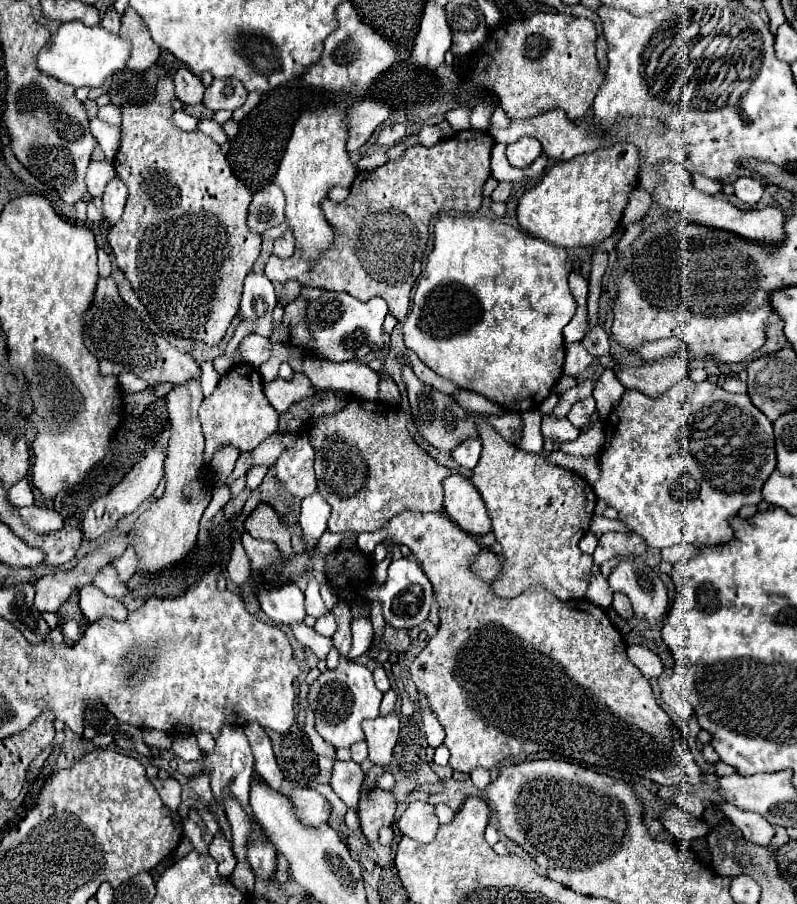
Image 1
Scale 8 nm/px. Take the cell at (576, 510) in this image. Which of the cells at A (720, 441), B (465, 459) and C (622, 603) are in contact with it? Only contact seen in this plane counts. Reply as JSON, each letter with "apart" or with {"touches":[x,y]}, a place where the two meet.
{"A":{"touches":[594,492]},"B":{"touches":[481,451]},"C":"apart"}

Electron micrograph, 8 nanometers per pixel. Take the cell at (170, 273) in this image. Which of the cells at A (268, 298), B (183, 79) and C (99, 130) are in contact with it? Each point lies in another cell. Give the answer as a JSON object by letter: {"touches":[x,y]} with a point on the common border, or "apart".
{"A":{"touches":[242,292]},"B":{"touches":[173,86]},"C":{"touches":[120,142]}}

